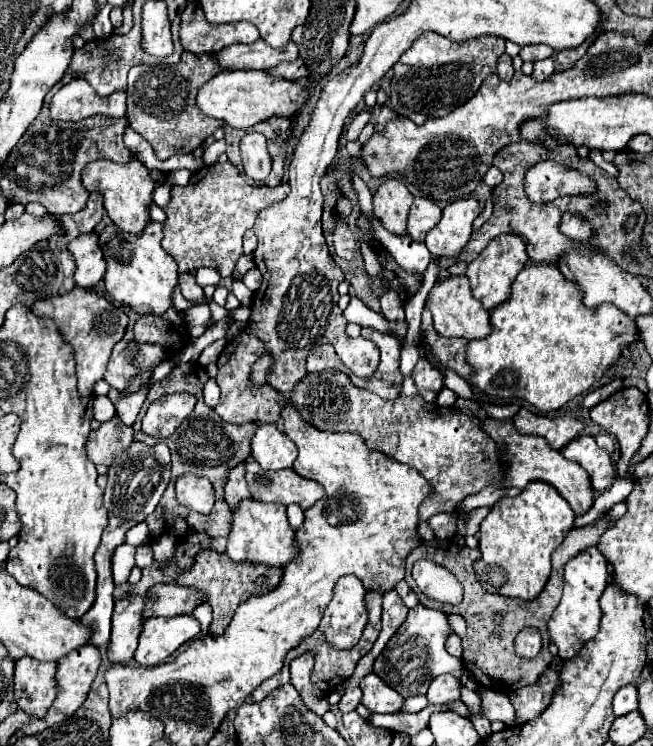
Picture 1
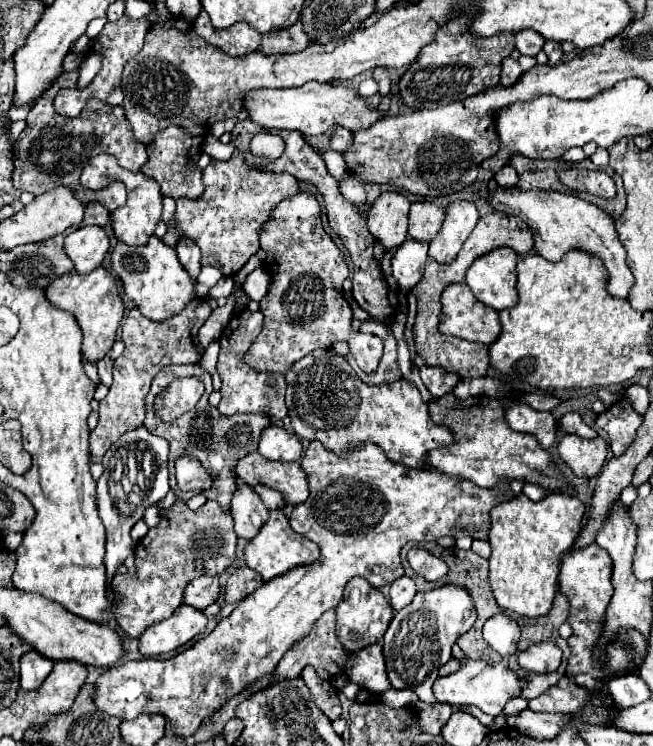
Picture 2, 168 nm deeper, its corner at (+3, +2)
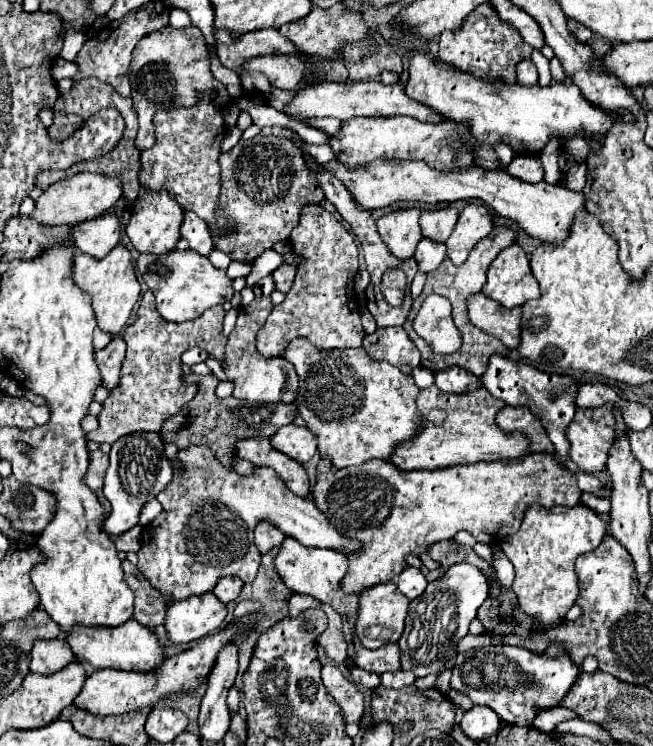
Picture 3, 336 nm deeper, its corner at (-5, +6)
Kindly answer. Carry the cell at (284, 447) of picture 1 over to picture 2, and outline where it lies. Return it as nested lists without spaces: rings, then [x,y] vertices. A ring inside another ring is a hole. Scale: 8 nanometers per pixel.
[[[269,426],[261,434],[259,442],[259,454],[269,460],[281,460],[281,462],[297,462],[303,456],[303,446],[297,434],[279,428]]]

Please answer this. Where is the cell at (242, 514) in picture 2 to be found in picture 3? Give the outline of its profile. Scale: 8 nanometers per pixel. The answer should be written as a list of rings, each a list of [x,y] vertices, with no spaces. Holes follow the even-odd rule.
[[[263,520],[263,522],[259,522],[255,526],[255,544],[257,544],[261,554],[265,554],[271,548],[279,546],[283,542],[283,538],[285,538],[285,534],[279,528],[275,528],[271,522],[267,522],[267,520]]]

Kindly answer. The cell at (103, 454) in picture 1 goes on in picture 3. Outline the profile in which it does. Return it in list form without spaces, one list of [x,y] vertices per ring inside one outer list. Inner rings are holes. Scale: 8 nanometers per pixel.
[[[147,290],[139,302],[139,310],[135,316],[135,322],[125,328],[125,342],[127,342],[127,354],[123,360],[121,370],[121,382],[117,388],[109,392],[109,398],[103,402],[103,412],[99,416],[99,430],[87,434],[93,442],[107,442],[113,444],[117,438],[131,434],[131,432],[159,432],[161,424],[177,414],[187,402],[195,396],[195,384],[185,386],[181,382],[181,354],[193,346],[199,348],[215,348],[219,346],[219,359],[216,359],[222,369],[225,368],[224,352],[227,338],[221,332],[225,310],[221,304],[205,310],[199,318],[177,324],[167,322],[159,316],[155,310],[155,296],[151,290]],[[211,342],[223,342],[223,344],[211,344]]]

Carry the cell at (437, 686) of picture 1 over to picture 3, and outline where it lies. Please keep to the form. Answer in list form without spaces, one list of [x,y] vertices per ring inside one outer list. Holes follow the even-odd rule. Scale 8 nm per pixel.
[[[483,646],[455,656],[455,668],[451,676],[451,690],[465,694],[473,704],[489,706],[501,720],[517,726],[531,726],[539,708],[553,708],[559,698],[567,694],[571,682],[579,676],[579,668],[571,658],[545,658],[527,648],[517,646]]]

